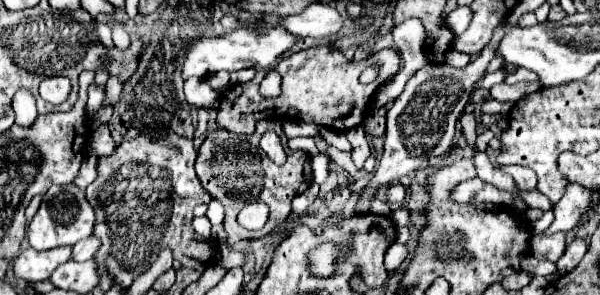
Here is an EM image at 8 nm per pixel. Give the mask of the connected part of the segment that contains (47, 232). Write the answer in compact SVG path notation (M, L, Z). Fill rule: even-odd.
M74 183L68 185L52 185L48 193L42 197L40 209L28 225L28 241L36 251L48 251L60 245L74 245L84 237L94 233L96 213L86 199L86 193L76 189Z

